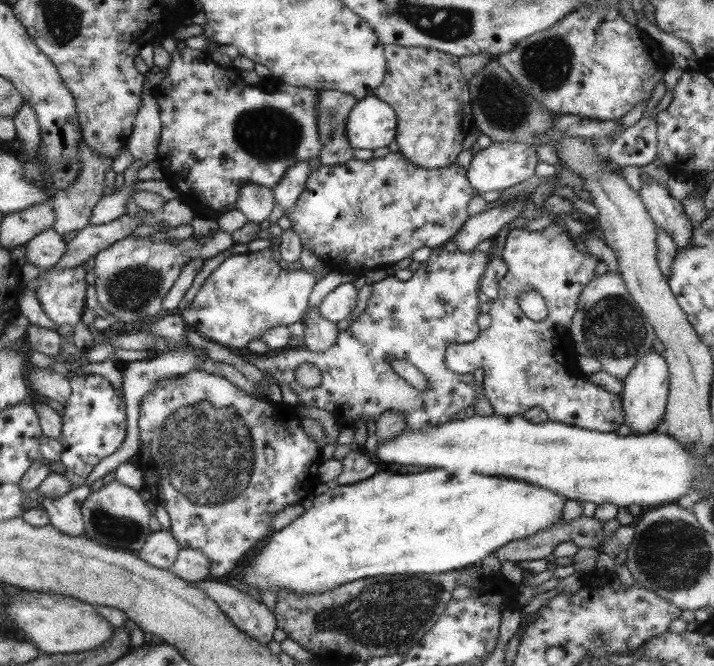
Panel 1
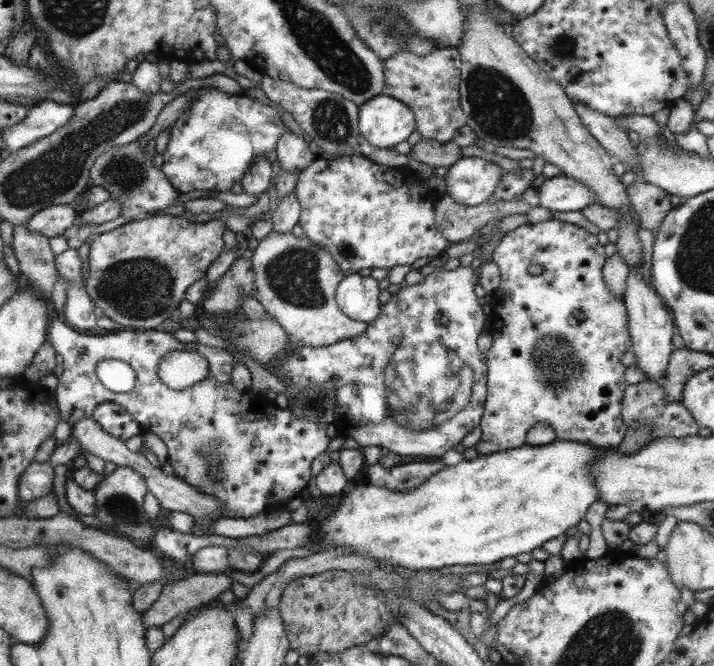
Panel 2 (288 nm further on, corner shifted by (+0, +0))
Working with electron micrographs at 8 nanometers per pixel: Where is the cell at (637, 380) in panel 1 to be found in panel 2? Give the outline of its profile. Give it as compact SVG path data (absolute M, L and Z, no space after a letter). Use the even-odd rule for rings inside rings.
M641 268L629 270L629 276L625 280L625 292L623 292L623 304L627 308L629 316L629 340L631 340L631 352L635 354L635 364L645 372L643 380L659 380L665 374L665 368L669 364L671 356L671 338L675 324L671 324L673 314L663 306L661 298L643 282Z

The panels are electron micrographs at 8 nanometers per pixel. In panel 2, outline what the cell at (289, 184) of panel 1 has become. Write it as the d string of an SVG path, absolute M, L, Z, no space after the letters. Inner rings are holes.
M285 130L279 136L273 156L279 162L281 170L285 172L295 172L295 170L303 172L315 160L315 154L307 150L307 138L301 132L291 132L291 130Z

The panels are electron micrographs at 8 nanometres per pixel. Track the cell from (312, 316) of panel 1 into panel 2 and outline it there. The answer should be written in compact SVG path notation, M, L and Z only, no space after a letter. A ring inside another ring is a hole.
M273 230L257 244L251 254L253 276L257 276L255 300L259 308L273 316L283 330L289 334L289 342L301 348L333 346L357 338L367 332L367 322L351 320L335 304L335 288L341 286L343 274L339 274L337 262L331 260L329 252L307 238L295 238L291 232L275 234Z

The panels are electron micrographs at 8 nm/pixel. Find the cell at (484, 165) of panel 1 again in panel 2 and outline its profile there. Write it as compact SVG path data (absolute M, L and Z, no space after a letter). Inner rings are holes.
M461 156L461 160L447 170L445 196L467 208L481 206L495 192L501 172L503 170L493 162Z

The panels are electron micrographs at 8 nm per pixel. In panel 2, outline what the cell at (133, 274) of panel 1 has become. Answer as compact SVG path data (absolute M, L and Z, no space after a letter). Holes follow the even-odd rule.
M159 214L143 220L137 218L129 224L121 224L111 232L99 234L91 242L85 292L89 294L93 304L101 308L103 314L113 322L117 322L119 326L125 326L127 330L155 330L159 324L171 318L171 312L185 298L187 288L195 280L205 278L209 266L213 266L213 262L221 258L221 252L225 250L223 232L225 224L219 220L193 224L183 216L171 216L171 214Z

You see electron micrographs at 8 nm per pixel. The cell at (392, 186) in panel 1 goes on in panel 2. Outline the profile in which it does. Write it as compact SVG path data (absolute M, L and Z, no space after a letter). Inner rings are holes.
M361 154L353 156L341 156L337 160L329 160L327 156L317 158L303 170L299 172L295 190L297 202L301 208L299 214L299 226L303 230L303 236L325 248L329 256L341 266L341 272L345 276L357 274L359 270L391 270L395 266L413 266L415 260L419 258L439 258L445 254L449 248L449 242L441 238L437 232L435 224L435 202L439 202L441 192L431 190L427 186L421 186L419 182L413 182L413 198L409 196L409 184L403 180L401 172L397 168L387 168L387 166L377 166Z

